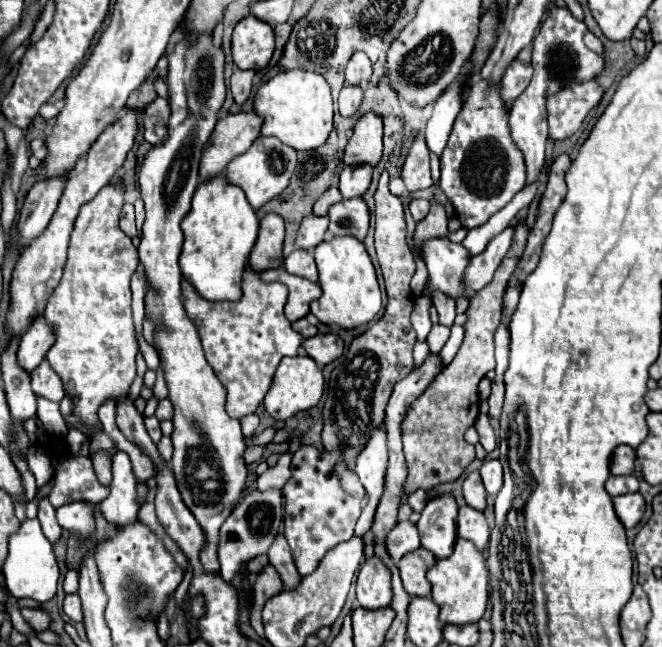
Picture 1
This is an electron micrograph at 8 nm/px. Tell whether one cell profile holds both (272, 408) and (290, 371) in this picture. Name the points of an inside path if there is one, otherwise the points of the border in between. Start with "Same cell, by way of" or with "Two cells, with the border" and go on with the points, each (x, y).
Same cell, by way of (281, 389)

